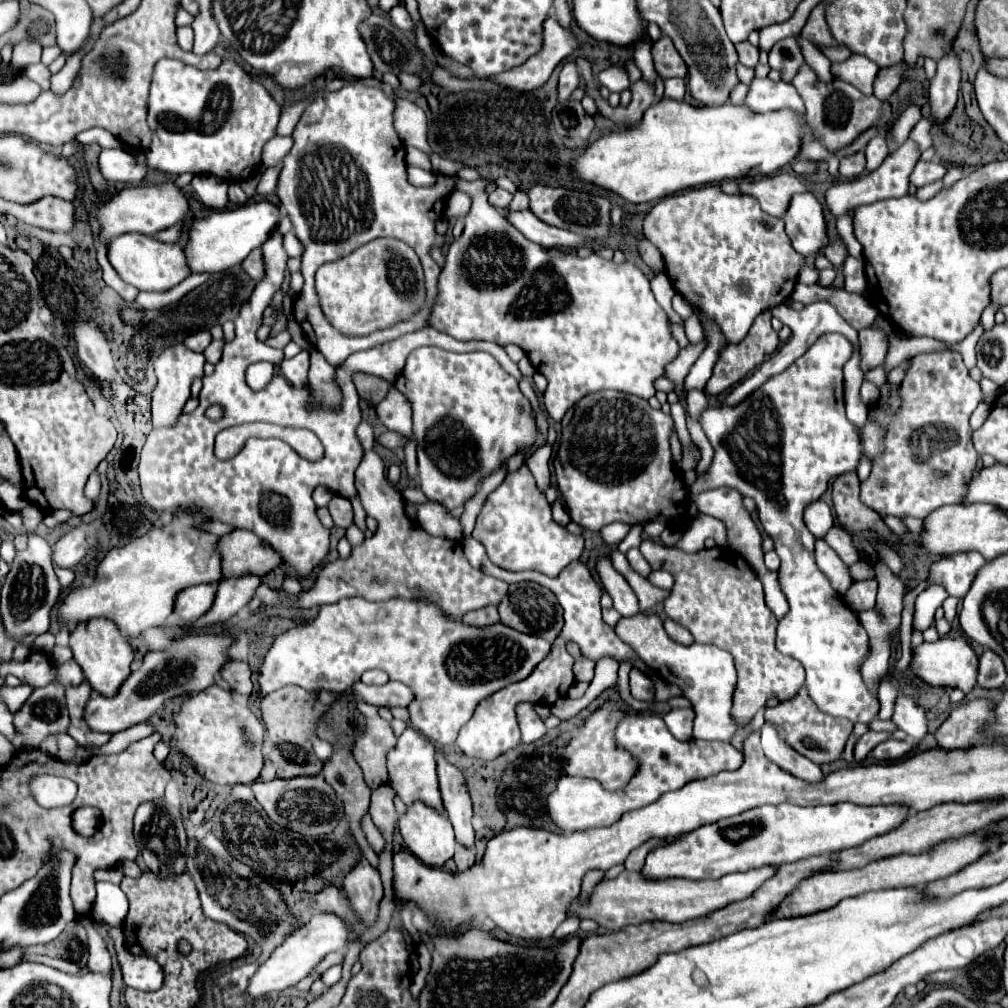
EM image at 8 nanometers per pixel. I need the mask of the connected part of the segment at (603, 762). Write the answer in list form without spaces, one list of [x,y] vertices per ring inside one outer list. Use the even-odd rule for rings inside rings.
[[[613,701],[606,702],[602,708],[588,718],[582,730],[570,740],[566,746],[566,764],[564,770],[568,776],[584,776],[598,780],[606,790],[618,790],[628,784],[628,780],[636,774],[636,760],[614,742],[614,728],[624,718],[627,709],[615,709]],[[614,712],[614,714],[612,714]]]

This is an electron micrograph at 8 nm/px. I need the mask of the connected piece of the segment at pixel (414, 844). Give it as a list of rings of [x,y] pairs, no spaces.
[[[424,802],[408,806],[398,828],[410,852],[428,866],[444,866],[444,862],[454,856],[456,840],[452,824]]]

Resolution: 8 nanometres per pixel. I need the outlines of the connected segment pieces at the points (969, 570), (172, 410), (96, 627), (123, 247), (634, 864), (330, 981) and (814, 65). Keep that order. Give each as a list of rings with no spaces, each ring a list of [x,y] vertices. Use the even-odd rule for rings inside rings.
[[[960,552],[942,556],[940,560],[930,564],[926,584],[940,584],[950,596],[964,598],[964,594],[970,590],[976,572],[984,566],[984,562],[986,560],[980,552]]]
[[[172,344],[162,350],[162,354],[154,360],[154,370],[158,376],[158,384],[152,392],[152,424],[154,426],[172,426],[180,412],[184,402],[190,396],[190,386],[196,378],[202,378],[202,366],[204,366],[204,356],[188,350],[184,344]]]
[[[94,618],[90,622],[78,624],[70,632],[70,648],[74,652],[74,660],[82,668],[82,672],[84,672],[88,684],[92,686],[92,690],[96,690],[98,694],[102,694],[106,698],[116,696],[122,682],[126,682],[126,678],[130,676],[130,664],[132,664],[132,658],[134,658],[130,644],[116,630],[116,626],[110,620],[104,620],[104,618]]]
[[[122,234],[114,238],[108,244],[108,260],[112,268],[118,272],[118,276],[126,284],[136,286],[138,290],[168,290],[190,274],[184,252],[178,244],[166,244],[144,234]],[[160,244],[162,244],[162,254],[160,254]]]
[[[648,840],[642,846],[638,846],[636,850],[632,850],[624,862],[626,870],[640,870],[640,866],[644,866],[644,858],[646,858],[648,850],[652,850],[654,846],[660,846],[660,842],[664,842],[664,840]]]
[[[336,964],[336,966],[332,966],[324,976],[322,976],[322,980],[324,980],[324,984],[326,984],[326,988],[330,988],[330,986],[334,986],[338,980],[342,978],[342,966],[340,964]]]
[[[798,36],[798,38],[800,38],[800,44],[802,44],[802,54],[806,58],[806,64],[816,72],[816,76],[822,82],[832,82],[834,76],[830,74],[830,60],[814,44],[810,44],[806,38],[802,38],[802,36]]]

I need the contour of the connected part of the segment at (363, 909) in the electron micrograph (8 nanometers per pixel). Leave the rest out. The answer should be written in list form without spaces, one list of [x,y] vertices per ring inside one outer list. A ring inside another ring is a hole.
[[[360,856],[360,862],[356,862],[356,866],[346,874],[344,892],[360,922],[364,926],[374,924],[378,916],[378,904],[382,900],[382,880],[380,872],[366,860],[366,856]]]

